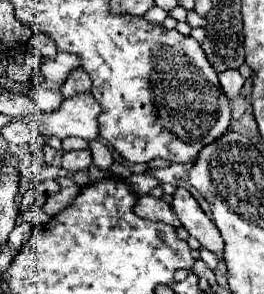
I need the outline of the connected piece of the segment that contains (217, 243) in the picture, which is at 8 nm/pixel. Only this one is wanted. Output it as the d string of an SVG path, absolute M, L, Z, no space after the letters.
M176 188L172 198L174 200L170 206L178 216L178 220L182 222L182 226L190 232L190 236L194 236L204 248L212 250L218 258L222 258L222 248L224 248L222 236L214 226L214 222L202 212L194 196L186 188Z

